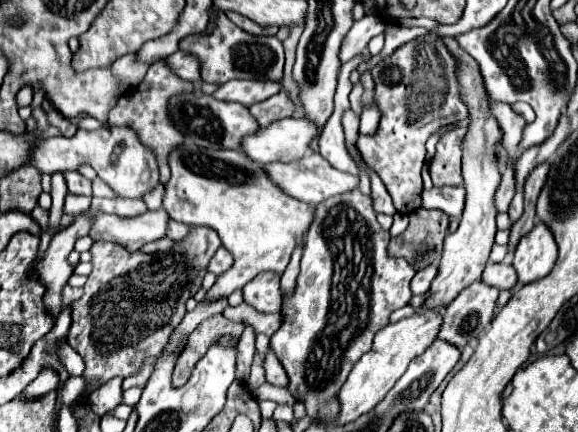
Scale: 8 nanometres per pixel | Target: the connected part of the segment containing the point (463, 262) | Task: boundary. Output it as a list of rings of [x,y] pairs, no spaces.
[[[441,37],[443,43],[447,43],[447,51],[451,51],[455,65],[457,65],[457,79],[459,79],[459,89],[461,89],[461,99],[469,109],[469,127],[467,135],[463,139],[463,187],[467,191],[465,195],[465,209],[463,217],[459,223],[459,229],[451,235],[445,237],[445,249],[443,257],[439,263],[439,275],[435,277],[431,285],[431,297],[423,307],[427,309],[445,309],[459,291],[463,291],[467,285],[477,281],[485,269],[487,257],[493,247],[495,239],[495,191],[501,183],[501,171],[497,163],[497,145],[503,139],[503,131],[489,111],[489,93],[485,91],[485,81],[481,77],[479,65],[475,59],[471,59],[457,43],[453,37]]]

